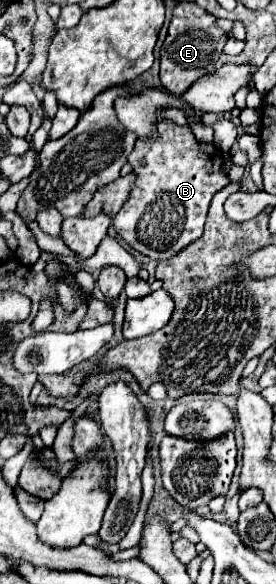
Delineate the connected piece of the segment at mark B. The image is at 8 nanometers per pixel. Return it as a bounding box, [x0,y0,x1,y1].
[113,120,229,260]

